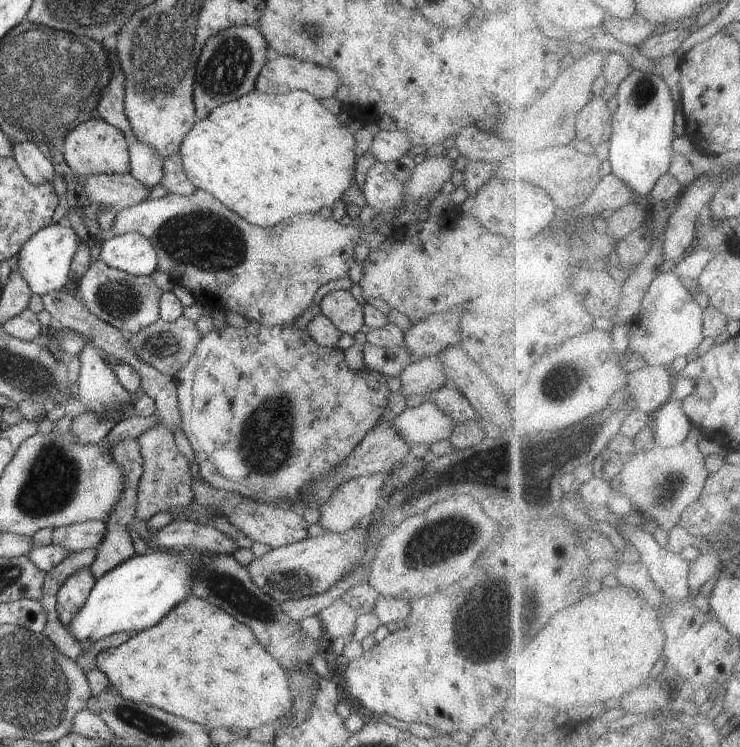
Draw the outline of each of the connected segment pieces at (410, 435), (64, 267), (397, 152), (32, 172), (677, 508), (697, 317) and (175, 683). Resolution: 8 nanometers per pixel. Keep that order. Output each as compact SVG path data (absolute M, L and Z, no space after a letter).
M428 400L417 407L406 407L391 421L401 437L409 442L409 446L415 442L431 445L439 440L448 440L455 427L454 420Z
M52 223L35 232L23 245L17 256L17 268L33 295L43 297L46 293L64 290L72 282L71 264L79 238L67 223Z
M397 129L374 134L370 150L377 162L389 163L402 158L412 146L413 144L406 132Z
M26 141L12 146L13 159L29 183L36 186L48 183L53 186L56 171L54 171L54 166L45 150L41 150L32 141Z
M695 431L682 446L654 448L652 452L636 454L632 464L626 468L624 476L619 476L613 484L616 490L624 490L632 496L636 504L646 508L656 516L662 528L674 530L683 512L700 500L707 487L711 470L706 466L707 454L700 448L702 433Z
M672 270L658 275L645 298L641 314L630 324L630 352L643 356L650 365L670 367L680 356L696 352L707 334L705 333L705 309L682 284L682 277Z
M192 595L173 606L154 626L119 646L101 650L94 666L104 671L110 686L124 700L159 708L209 730L249 731L265 724L276 724L284 717L290 718L295 710L287 670L260 644L252 630L220 607Z

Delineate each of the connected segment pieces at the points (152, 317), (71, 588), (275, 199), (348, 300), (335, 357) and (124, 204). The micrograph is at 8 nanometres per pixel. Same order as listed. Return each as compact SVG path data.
M99 258L81 276L77 290L78 296L90 312L120 329L125 336L135 335L140 329L160 319L159 302L164 292L150 275L131 275L111 267Z
M90 567L76 569L62 584L56 594L56 610L63 626L68 630L70 621L84 606L97 578Z
M254 90L239 99L221 104L205 119L198 120L192 130L189 130L188 134L183 138L179 153L181 154L185 173L189 180L196 185L197 189L212 194L214 198L217 198L224 206L233 210L246 222L264 228L273 227L284 219L299 214L318 213L323 206L332 207L336 201L340 201L344 190L352 184L352 178L354 178L356 158L358 158L354 150L356 150L354 132L350 132L349 126L342 122L338 115L333 114L326 106L322 105L320 99L316 98L312 93L297 90L286 94L264 94Z
M335 290L327 294L320 303L322 314L326 315L342 334L354 335L359 330L365 330L363 305L359 304L350 291Z
M249 321L245 328L236 328L225 324L220 331L212 329L204 333L197 344L191 359L175 374L177 401L181 412L181 428L188 437L195 454L197 475L218 490L240 493L255 501L286 508L287 502L296 501L307 487L320 477L343 463L352 454L355 446L370 432L387 412L391 391L386 384L386 375L367 369L355 371L346 361L343 350L338 347L320 346L307 329L298 329L290 325L267 327L259 322Z
M131 174L90 175L80 177L82 195L87 195L94 205L127 209L145 201L151 188Z

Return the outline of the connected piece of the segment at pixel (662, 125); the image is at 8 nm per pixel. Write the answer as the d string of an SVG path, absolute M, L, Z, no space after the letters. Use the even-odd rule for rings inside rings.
M637 69L619 85L617 100L620 103L615 111L616 132L612 138L612 156L608 159L614 164L614 174L625 180L641 199L652 194L660 179L670 173L677 155L677 102L662 73Z

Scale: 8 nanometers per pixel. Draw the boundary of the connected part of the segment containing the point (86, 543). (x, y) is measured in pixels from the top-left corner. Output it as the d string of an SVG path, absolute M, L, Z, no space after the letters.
M91 520L58 527L53 532L54 544L78 552L84 549L97 549L107 533L107 522Z

